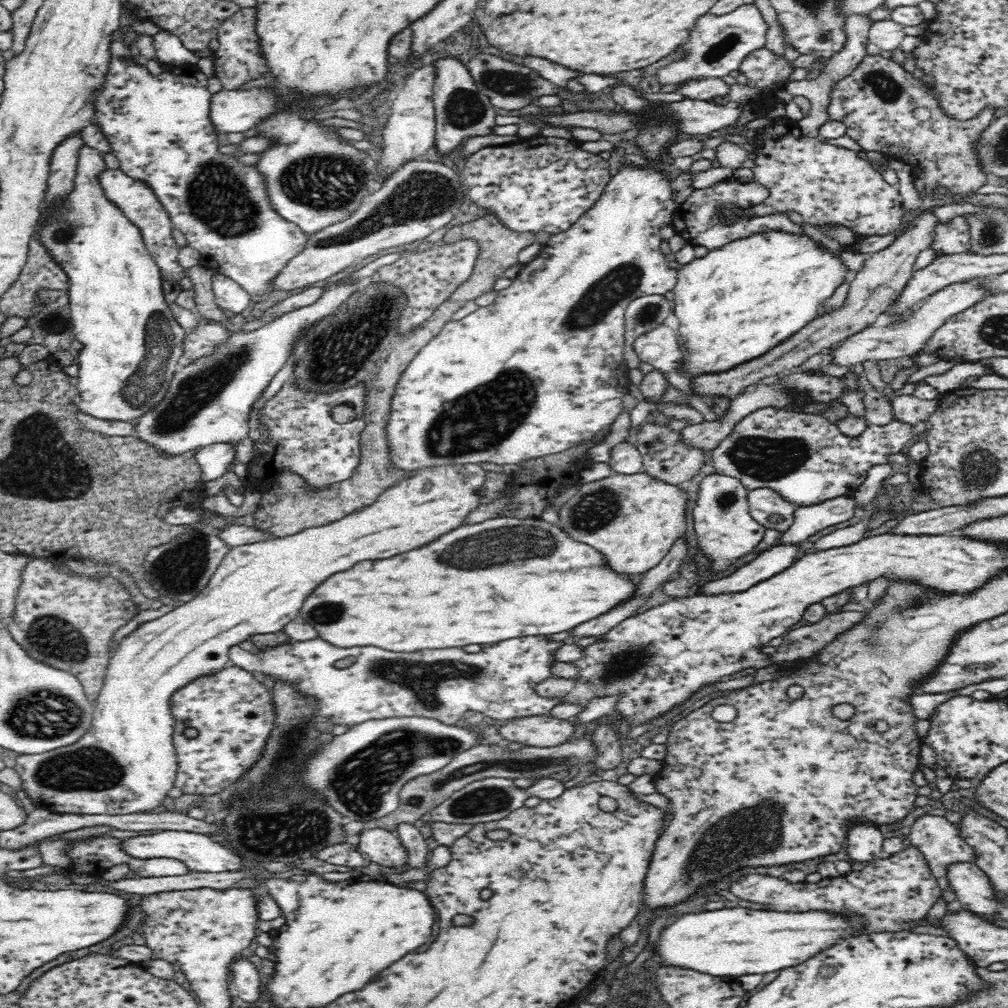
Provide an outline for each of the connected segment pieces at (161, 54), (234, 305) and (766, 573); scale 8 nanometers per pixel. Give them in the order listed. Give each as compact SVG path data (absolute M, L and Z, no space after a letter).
M156 29L152 38L152 46L154 46L159 60L171 66L196 65L199 60L196 52L188 50L178 35L168 31Z
M216 272L212 278L215 301L221 310L231 310L234 314L247 314L251 294L246 292L236 281Z
M780 543L760 555L747 566L742 566L730 577L712 580L700 586L699 594L716 596L744 592L756 584L772 578L789 568L798 556L798 543Z

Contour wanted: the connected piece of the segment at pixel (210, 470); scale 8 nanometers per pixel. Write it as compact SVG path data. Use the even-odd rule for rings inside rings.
M210 444L194 453L194 460L204 472L204 482L222 476L236 456L231 444Z

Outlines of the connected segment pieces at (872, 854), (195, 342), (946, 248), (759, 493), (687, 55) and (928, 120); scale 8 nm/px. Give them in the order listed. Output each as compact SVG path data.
M856 823L853 830L846 836L848 858L856 864L882 858L884 841L884 835L874 824Z
M200 316L199 318L202 324L196 330L185 332L184 355L178 359L178 368L188 366L194 359L212 352L216 343L228 340L228 336L232 333L221 321L210 321Z
M956 216L948 227L942 226L942 223L939 222L932 248L935 251L942 250L944 255L966 253L969 247L967 226L964 216Z
M768 487L749 491L748 504L752 518L766 528L776 528L784 532L792 526L796 506Z
M752 3L739 6L725 15L703 14L697 18L685 43L679 44L671 52L672 56L676 54L676 60L658 68L656 82L662 85L664 90L677 89L685 82L720 79L736 70L740 71L740 64L752 52L765 48L767 31L768 25Z
M866 55L854 67L848 76L842 77L832 86L828 96L829 120L840 121L847 130L847 135L867 151L879 151L883 155L890 154L892 159L909 164L914 170L914 186L918 191L920 200L932 198L934 189L944 188L951 193L952 203L958 202L958 197L972 196L976 190L990 182L990 177L983 169L979 157L979 141L984 130L994 122L994 113L986 111L978 119L960 123L958 120L945 116L941 112L937 100L932 97L928 86L921 80L914 78L912 73L906 71L903 65L891 58L881 55Z

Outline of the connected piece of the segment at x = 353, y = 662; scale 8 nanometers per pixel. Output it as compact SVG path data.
M320 637L292 644L282 644L277 648L266 648L256 653L232 645L229 648L231 664L248 669L259 676L266 675L286 679L294 683L304 694L311 694L319 701L320 715L334 725L355 725L367 720L380 720L388 717L425 716L454 726L466 710L480 712L492 720L508 720L527 716L544 716L557 705L557 701L540 698L533 692L533 685L550 675L554 664L550 651L564 645L562 641L548 638L516 638L504 640L496 646L482 648L478 654L466 654L460 648L438 648L420 652L390 652L374 646L364 648L338 648L324 642Z

